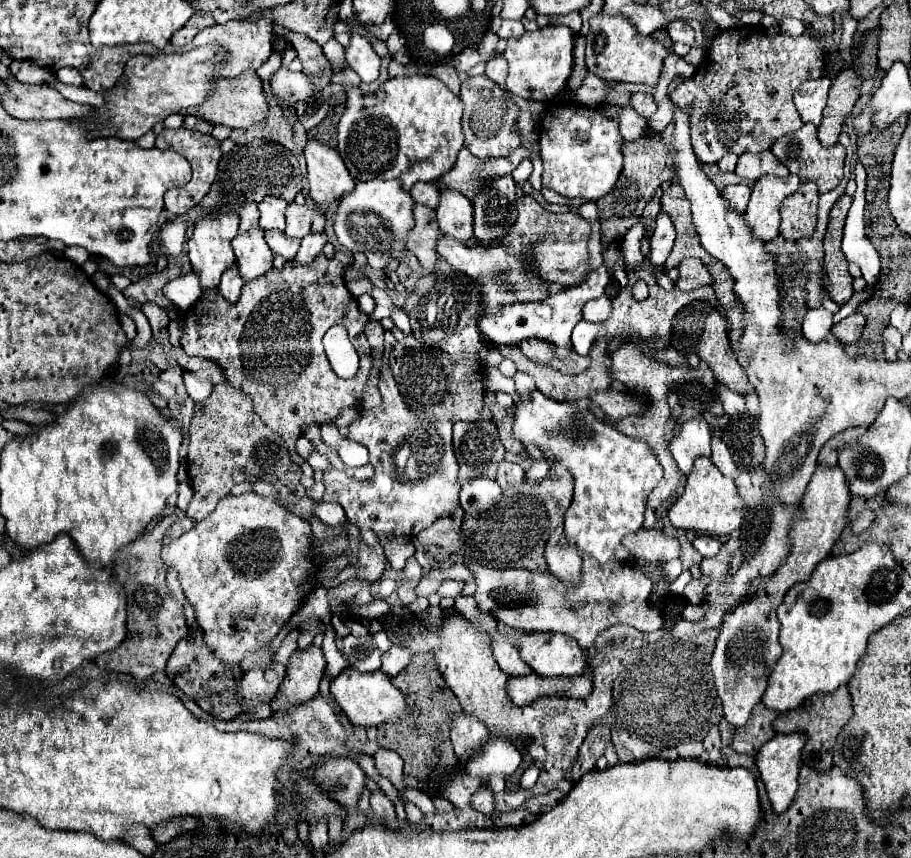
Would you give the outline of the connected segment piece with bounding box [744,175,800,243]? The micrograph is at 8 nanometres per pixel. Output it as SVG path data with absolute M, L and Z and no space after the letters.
M764 175L756 181L750 203L744 213L744 221L752 229L752 237L766 243L778 235L782 199L792 195L798 189L798 185L800 179L796 175L788 175L784 179Z

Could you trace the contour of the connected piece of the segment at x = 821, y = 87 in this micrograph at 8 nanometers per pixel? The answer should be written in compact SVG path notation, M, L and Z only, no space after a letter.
M820 77L820 79L810 79L804 81L796 93L794 93L794 103L798 107L798 113L804 123L814 123L820 125L822 121L822 111L826 107L826 97L828 97L828 87L830 79Z

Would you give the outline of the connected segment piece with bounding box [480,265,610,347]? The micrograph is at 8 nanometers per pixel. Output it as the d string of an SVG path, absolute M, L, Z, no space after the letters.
M604 265L594 269L586 281L582 281L576 287L570 287L562 293L550 295L546 301L536 301L536 303L512 303L504 307L502 315L496 317L482 317L480 321L480 331L494 343L494 345L518 345L524 337L536 337L544 339L556 347L564 347L570 343L570 333L574 325L582 319L582 307L600 295L604 295L604 287L610 279L610 273Z

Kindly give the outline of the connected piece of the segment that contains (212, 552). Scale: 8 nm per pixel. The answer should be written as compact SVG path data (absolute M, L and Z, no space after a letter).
M256 493L222 497L206 519L162 549L162 561L178 573L182 591L196 613L204 643L224 665L238 665L246 653L270 645L284 623L298 611L307 595L300 587L309 587L316 571L312 555L310 523L290 513L278 501Z

